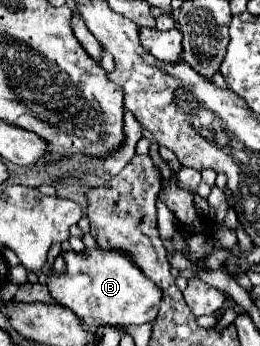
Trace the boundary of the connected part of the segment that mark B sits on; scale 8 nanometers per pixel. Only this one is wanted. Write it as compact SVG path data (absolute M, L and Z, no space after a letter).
M100 247L84 249L80 253L64 253L66 273L48 279L52 297L72 309L86 325L142 325L156 319L158 299L162 291L142 273L142 269L122 251L102 251Z

